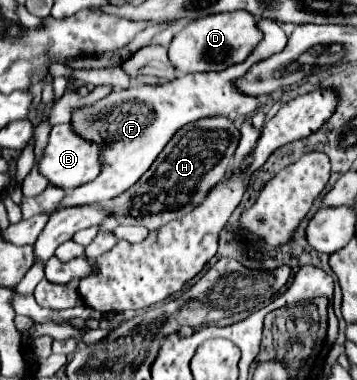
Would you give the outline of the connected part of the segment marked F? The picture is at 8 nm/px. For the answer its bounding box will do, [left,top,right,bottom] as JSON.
[58,18,288,210]

